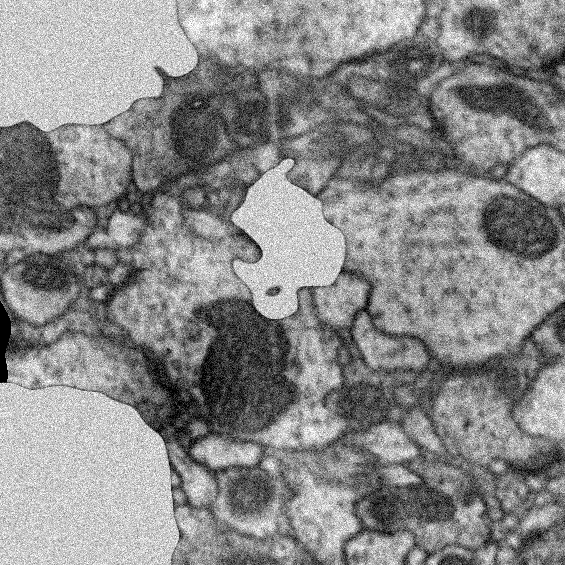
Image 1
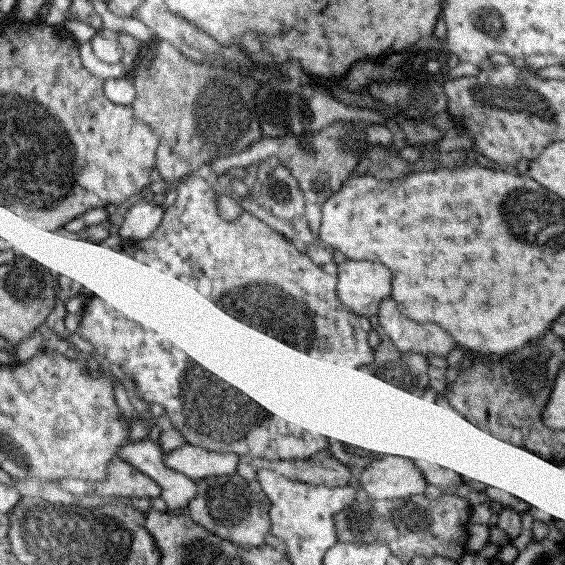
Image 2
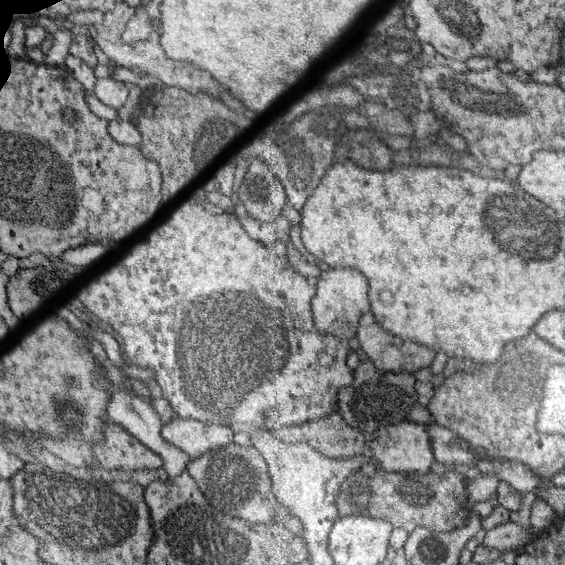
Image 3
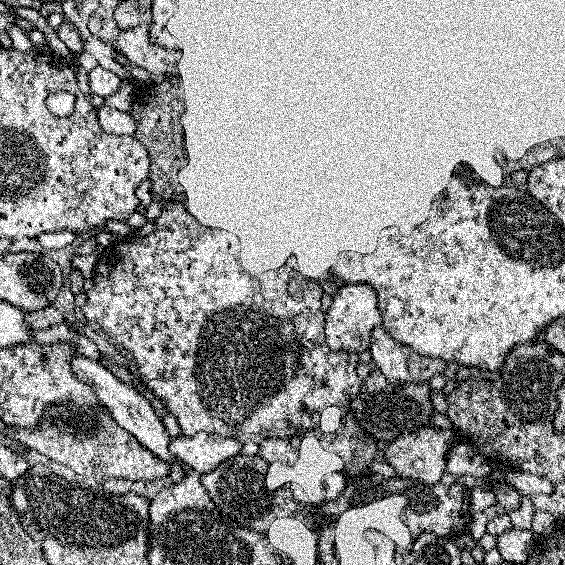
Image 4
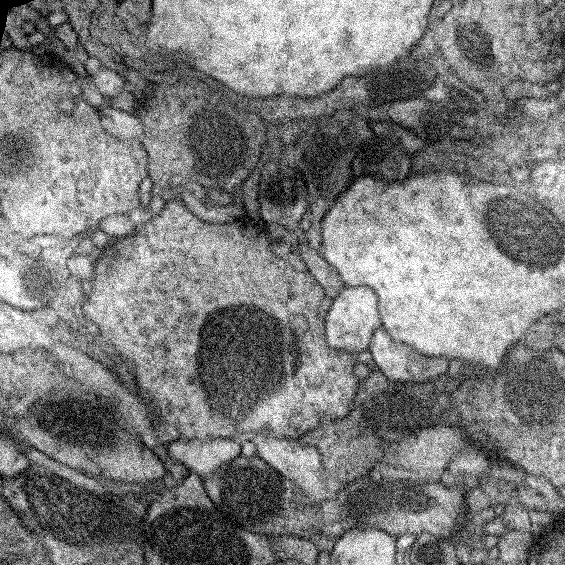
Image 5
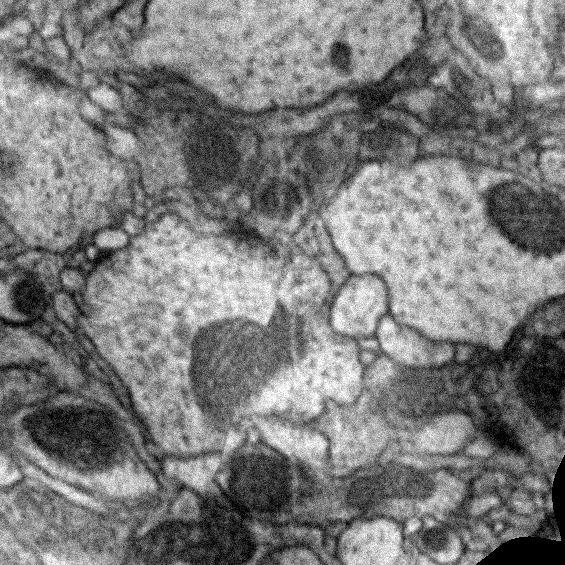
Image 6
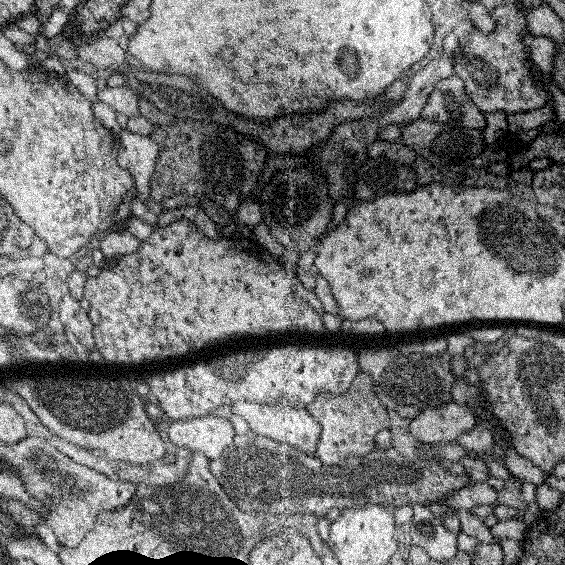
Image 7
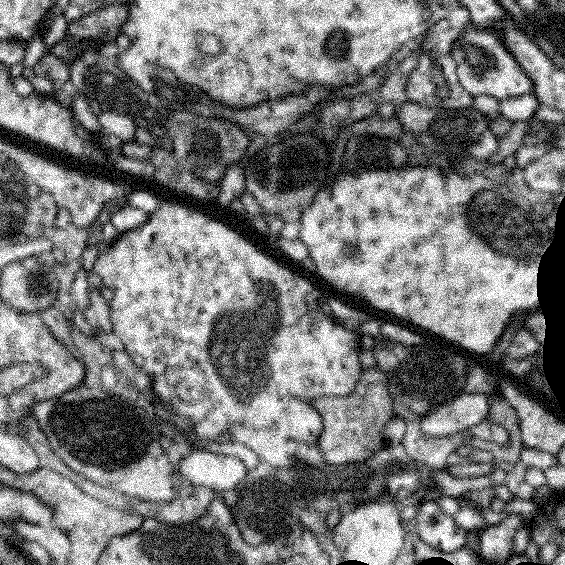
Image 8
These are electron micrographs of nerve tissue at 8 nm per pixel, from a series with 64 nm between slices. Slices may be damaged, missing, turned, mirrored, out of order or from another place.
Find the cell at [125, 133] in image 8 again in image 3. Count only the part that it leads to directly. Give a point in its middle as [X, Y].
[114, 94]

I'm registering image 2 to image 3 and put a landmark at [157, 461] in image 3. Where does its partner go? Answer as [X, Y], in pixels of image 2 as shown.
[156, 489]

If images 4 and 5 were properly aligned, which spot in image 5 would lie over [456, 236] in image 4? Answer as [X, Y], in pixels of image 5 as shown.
[456, 236]

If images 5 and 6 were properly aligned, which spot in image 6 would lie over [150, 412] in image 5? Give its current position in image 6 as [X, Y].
[144, 426]

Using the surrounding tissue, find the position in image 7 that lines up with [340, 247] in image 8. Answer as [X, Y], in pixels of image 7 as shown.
[355, 273]

